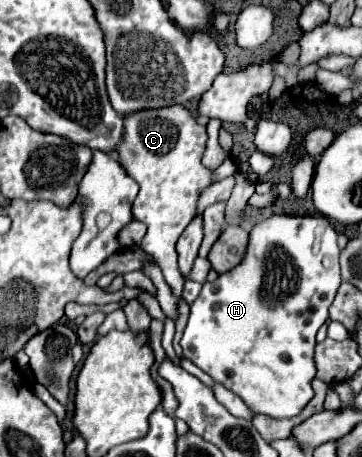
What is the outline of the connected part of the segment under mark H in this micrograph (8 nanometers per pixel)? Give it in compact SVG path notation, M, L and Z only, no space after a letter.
M274 215L268 221L262 221L260 225L250 229L250 247L248 253L244 255L244 261L228 271L218 275L216 281L206 283L200 291L200 295L196 297L196 301L190 305L190 319L188 325L184 329L184 337L180 341L182 349L184 349L184 357L190 359L196 367L200 367L204 373L208 373L214 381L218 381L220 385L224 385L226 389L230 389L232 393L236 393L254 413L262 413L268 415L272 419L292 419L300 413L300 409L306 407L306 403L314 397L314 389L312 389L312 381L316 379L316 365L314 365L314 347L316 347L316 333L318 329L324 325L324 321L328 319L328 307L334 301L334 295L342 283L340 279L340 265L338 265L338 255L340 255L340 247L336 243L336 231L330 225L330 221L326 217L288 217L288 215Z

